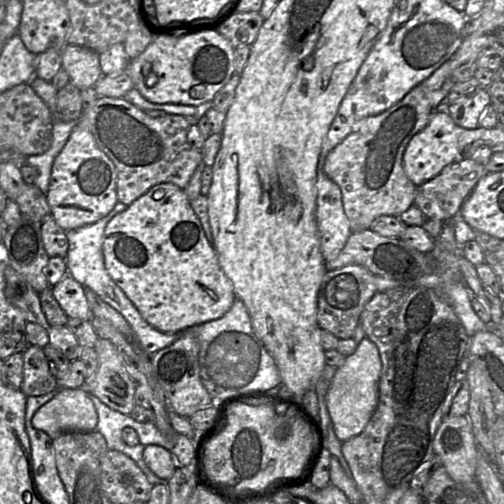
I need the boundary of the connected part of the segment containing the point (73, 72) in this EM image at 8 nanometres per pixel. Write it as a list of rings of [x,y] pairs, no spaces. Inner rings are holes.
[[[66,44],[62,53],[62,68],[80,90],[93,87],[103,76],[99,54],[78,45]]]

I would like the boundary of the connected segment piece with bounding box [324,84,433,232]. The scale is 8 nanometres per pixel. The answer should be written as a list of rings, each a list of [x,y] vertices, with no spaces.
[[[416,85],[401,101],[388,110],[360,120],[352,132],[327,155],[324,172],[341,189],[343,208],[352,232],[368,230],[377,217],[399,216],[414,204],[417,186],[404,172],[403,156],[412,137],[429,122],[432,112],[431,103],[423,86]]]

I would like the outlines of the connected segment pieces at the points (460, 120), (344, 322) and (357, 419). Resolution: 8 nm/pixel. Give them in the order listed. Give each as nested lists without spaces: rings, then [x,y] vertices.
[[[482,87],[474,95],[460,98],[448,105],[448,114],[458,126],[475,129],[479,127],[479,120],[490,103],[491,98],[488,89]]]
[[[353,264],[327,271],[317,296],[317,323],[339,339],[350,339],[359,325],[364,306],[377,293],[374,275],[365,267]]]
[[[367,337],[358,343],[356,351],[337,368],[327,391],[326,404],[335,434],[341,442],[359,435],[371,419],[378,405],[381,369],[378,348]]]

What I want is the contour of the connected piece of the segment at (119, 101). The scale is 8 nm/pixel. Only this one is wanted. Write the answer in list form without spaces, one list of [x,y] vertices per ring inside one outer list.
[[[99,97],[91,108],[84,111],[82,118],[87,122],[98,147],[114,163],[117,172],[118,201],[127,206],[150,188],[161,183],[172,183],[184,189],[197,167],[202,163],[200,150],[192,149],[187,142],[187,133],[191,124],[184,116],[166,114],[150,117],[145,111],[124,98]]]

